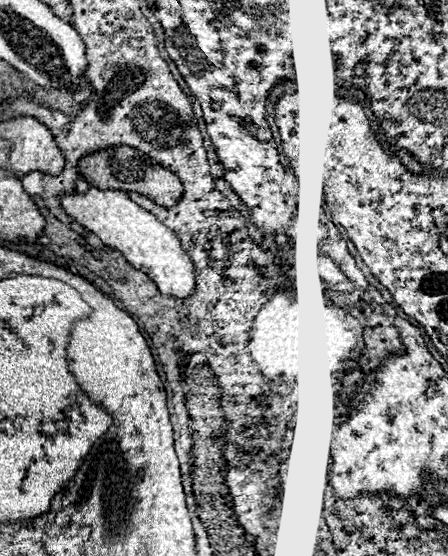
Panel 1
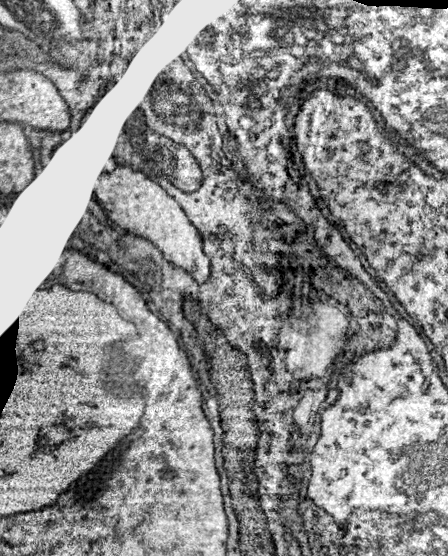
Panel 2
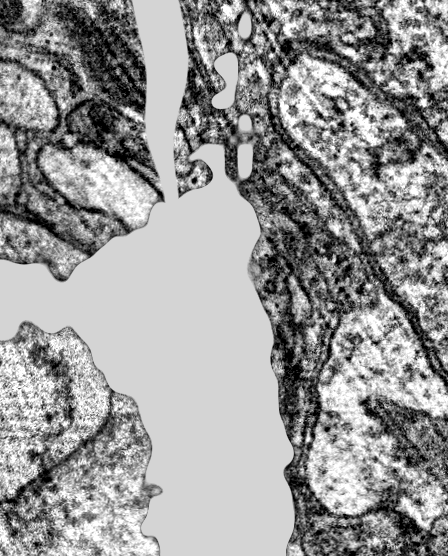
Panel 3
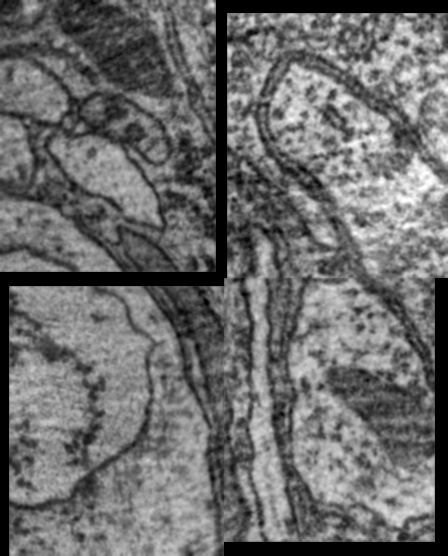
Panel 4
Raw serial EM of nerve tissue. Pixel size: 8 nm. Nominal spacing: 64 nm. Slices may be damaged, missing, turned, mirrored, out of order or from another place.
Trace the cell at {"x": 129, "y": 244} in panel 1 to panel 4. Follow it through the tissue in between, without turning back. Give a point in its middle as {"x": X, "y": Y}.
{"x": 98, "y": 165}

